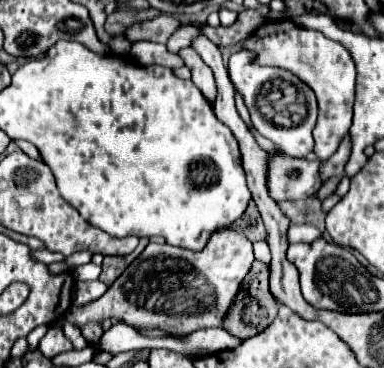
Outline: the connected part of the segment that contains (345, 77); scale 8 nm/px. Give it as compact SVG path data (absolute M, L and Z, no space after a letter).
M273 21L263 23L257 33L253 33L245 43L245 49L255 51L259 55L259 65L283 67L295 73L301 81L305 81L317 95L319 101L319 121L315 125L315 149L313 153L323 163L331 157L343 135L351 127L353 119L353 99L355 99L355 63L351 61L349 51L337 43L327 39L319 31L301 29L291 21Z

